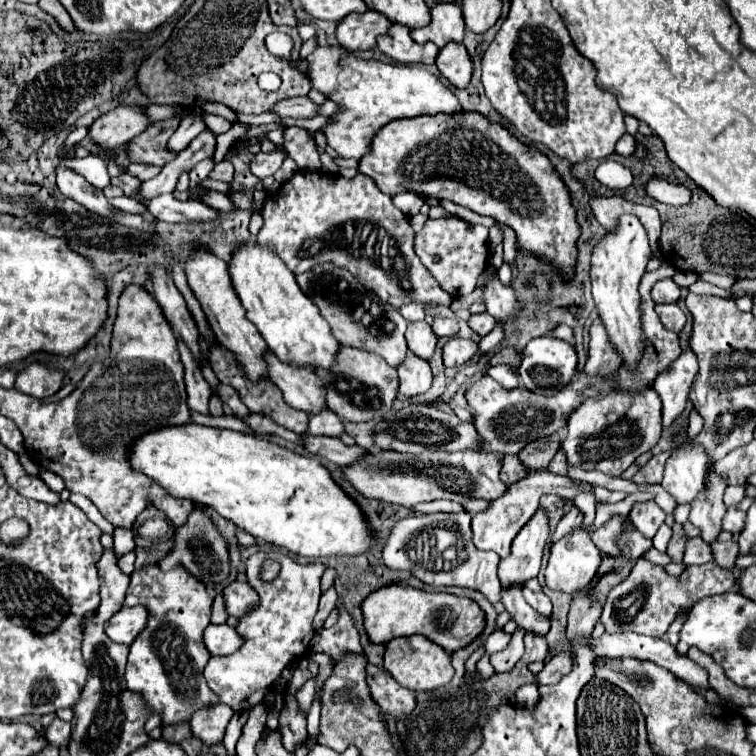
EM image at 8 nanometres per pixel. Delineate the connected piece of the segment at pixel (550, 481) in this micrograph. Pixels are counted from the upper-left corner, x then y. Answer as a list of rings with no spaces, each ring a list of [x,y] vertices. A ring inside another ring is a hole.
[[[534,471],[534,473],[526,475],[524,479],[508,485],[508,489],[502,497],[490,501],[488,509],[484,509],[472,517],[472,531],[474,531],[472,541],[482,551],[498,551],[500,557],[508,557],[512,539],[526,525],[526,521],[530,521],[530,517],[534,515],[534,509],[538,509],[538,499],[544,493],[556,493],[556,495],[574,499],[582,489],[592,491],[592,487],[588,483],[576,483],[570,477],[560,477],[550,471]]]

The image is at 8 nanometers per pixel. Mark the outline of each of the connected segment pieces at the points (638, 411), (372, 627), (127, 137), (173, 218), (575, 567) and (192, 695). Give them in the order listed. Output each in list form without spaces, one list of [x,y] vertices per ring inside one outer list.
[[[652,383],[646,389],[624,393],[612,389],[598,399],[586,399],[570,413],[568,437],[562,443],[568,463],[578,463],[582,469],[598,469],[606,475],[622,475],[644,451],[650,451],[662,433],[662,401]]]
[[[388,585],[374,591],[362,603],[364,625],[372,643],[388,643],[402,635],[424,635],[448,651],[458,651],[470,645],[486,627],[484,611],[468,597],[450,593],[428,593],[410,585]]]
[[[118,105],[116,109],[100,115],[90,127],[90,137],[102,151],[114,151],[116,147],[132,141],[150,125],[150,117],[144,107]]]
[[[158,195],[154,199],[144,201],[144,207],[148,213],[152,213],[154,219],[166,221],[166,223],[186,223],[186,221],[206,221],[218,217],[216,209],[210,209],[202,201],[188,199],[188,201],[178,201],[172,195]]]
[[[576,529],[552,545],[546,565],[546,585],[574,595],[592,583],[600,561],[600,551],[590,535],[584,529]]]
[[[150,563],[130,575],[130,587],[122,605],[142,605],[148,609],[148,623],[130,645],[126,683],[132,691],[146,697],[154,713],[162,715],[162,725],[190,721],[196,709],[216,703],[218,697],[210,693],[202,677],[202,669],[210,657],[202,645],[202,633],[210,625],[212,607],[206,585],[186,573],[184,565],[162,571],[158,563]]]

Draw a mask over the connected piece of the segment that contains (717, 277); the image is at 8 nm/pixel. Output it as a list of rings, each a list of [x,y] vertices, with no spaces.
[[[709,272],[700,274],[699,278],[710,282],[720,288],[726,289],[731,288],[734,285],[734,281],[736,280],[736,277],[734,277],[734,275],[726,275],[726,273],[715,274]]]

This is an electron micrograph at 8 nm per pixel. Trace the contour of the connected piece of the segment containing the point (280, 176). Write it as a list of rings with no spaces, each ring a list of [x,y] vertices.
[[[286,157],[284,159],[284,163],[282,163],[282,167],[274,173],[274,179],[278,181],[278,183],[284,183],[284,181],[288,181],[294,173],[296,173],[296,163],[294,163],[294,159],[290,159],[290,157]]]

